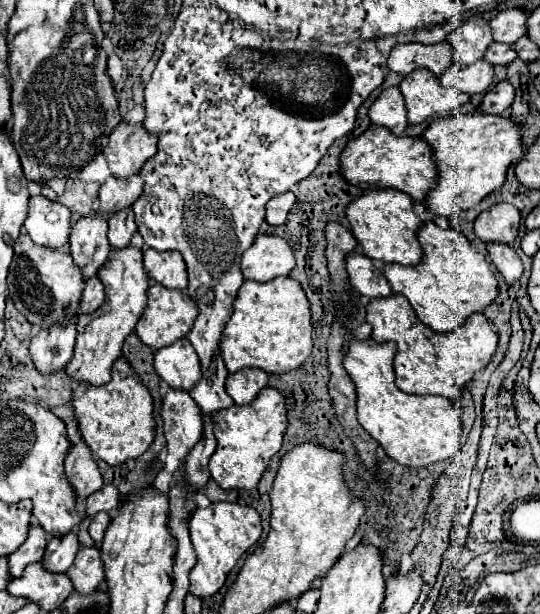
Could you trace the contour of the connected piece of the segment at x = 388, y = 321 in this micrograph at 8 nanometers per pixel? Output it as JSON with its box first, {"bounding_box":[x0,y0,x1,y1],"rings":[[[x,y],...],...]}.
{"bounding_box":[367,294,497,400],"rings":[[[391,294],[389,298],[375,298],[367,306],[367,322],[373,326],[371,338],[375,342],[395,342],[395,384],[399,390],[417,396],[445,396],[457,400],[465,384],[475,372],[483,370],[497,350],[497,334],[483,314],[471,314],[467,324],[449,334],[431,332],[413,312],[411,304],[401,294]]]}

